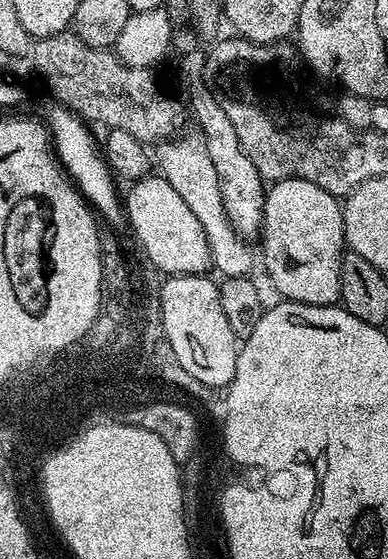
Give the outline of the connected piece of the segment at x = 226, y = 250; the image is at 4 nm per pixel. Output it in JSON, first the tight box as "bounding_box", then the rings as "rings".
{"bounding_box":[156,137,254,278],"rings":[[[183,137],[169,139],[156,146],[156,168],[157,165],[161,168],[158,169],[160,176],[164,177],[167,183],[171,183],[175,191],[179,191],[183,203],[187,203],[187,207],[191,207],[191,211],[195,214],[195,219],[199,219],[199,227],[203,227],[203,235],[207,235],[212,268],[214,270],[217,268],[222,278],[248,277],[254,272],[253,253],[245,246],[248,244],[233,229],[224,211],[224,204],[220,199],[219,175],[216,174],[215,166],[211,163],[211,156],[197,137],[196,139]]]}

